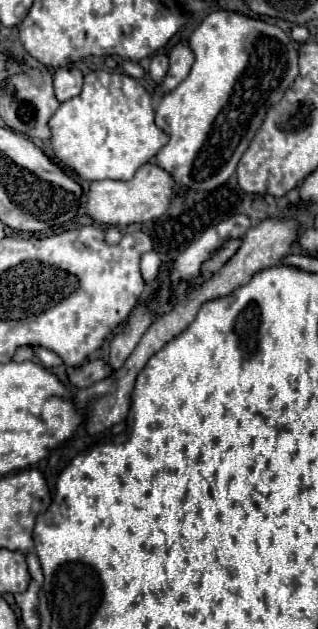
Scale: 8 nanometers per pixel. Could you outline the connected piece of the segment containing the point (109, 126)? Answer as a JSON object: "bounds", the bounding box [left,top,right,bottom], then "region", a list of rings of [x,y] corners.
{"bounds":[49,71,167,181],"region":[[[93,71],[85,75],[81,95],[63,101],[51,115],[49,143],[53,157],[83,181],[129,181],[167,143],[167,135],[155,125],[153,117],[151,95],[135,79],[115,71]]]}

